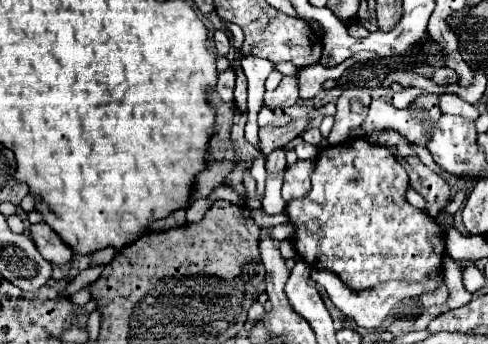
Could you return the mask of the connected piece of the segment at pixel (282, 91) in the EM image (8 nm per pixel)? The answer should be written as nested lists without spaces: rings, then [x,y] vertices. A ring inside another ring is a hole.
[[[283,77],[283,81],[279,83],[279,87],[275,91],[267,91],[265,105],[271,109],[289,107],[289,105],[295,105],[297,95],[299,95],[297,77]]]

